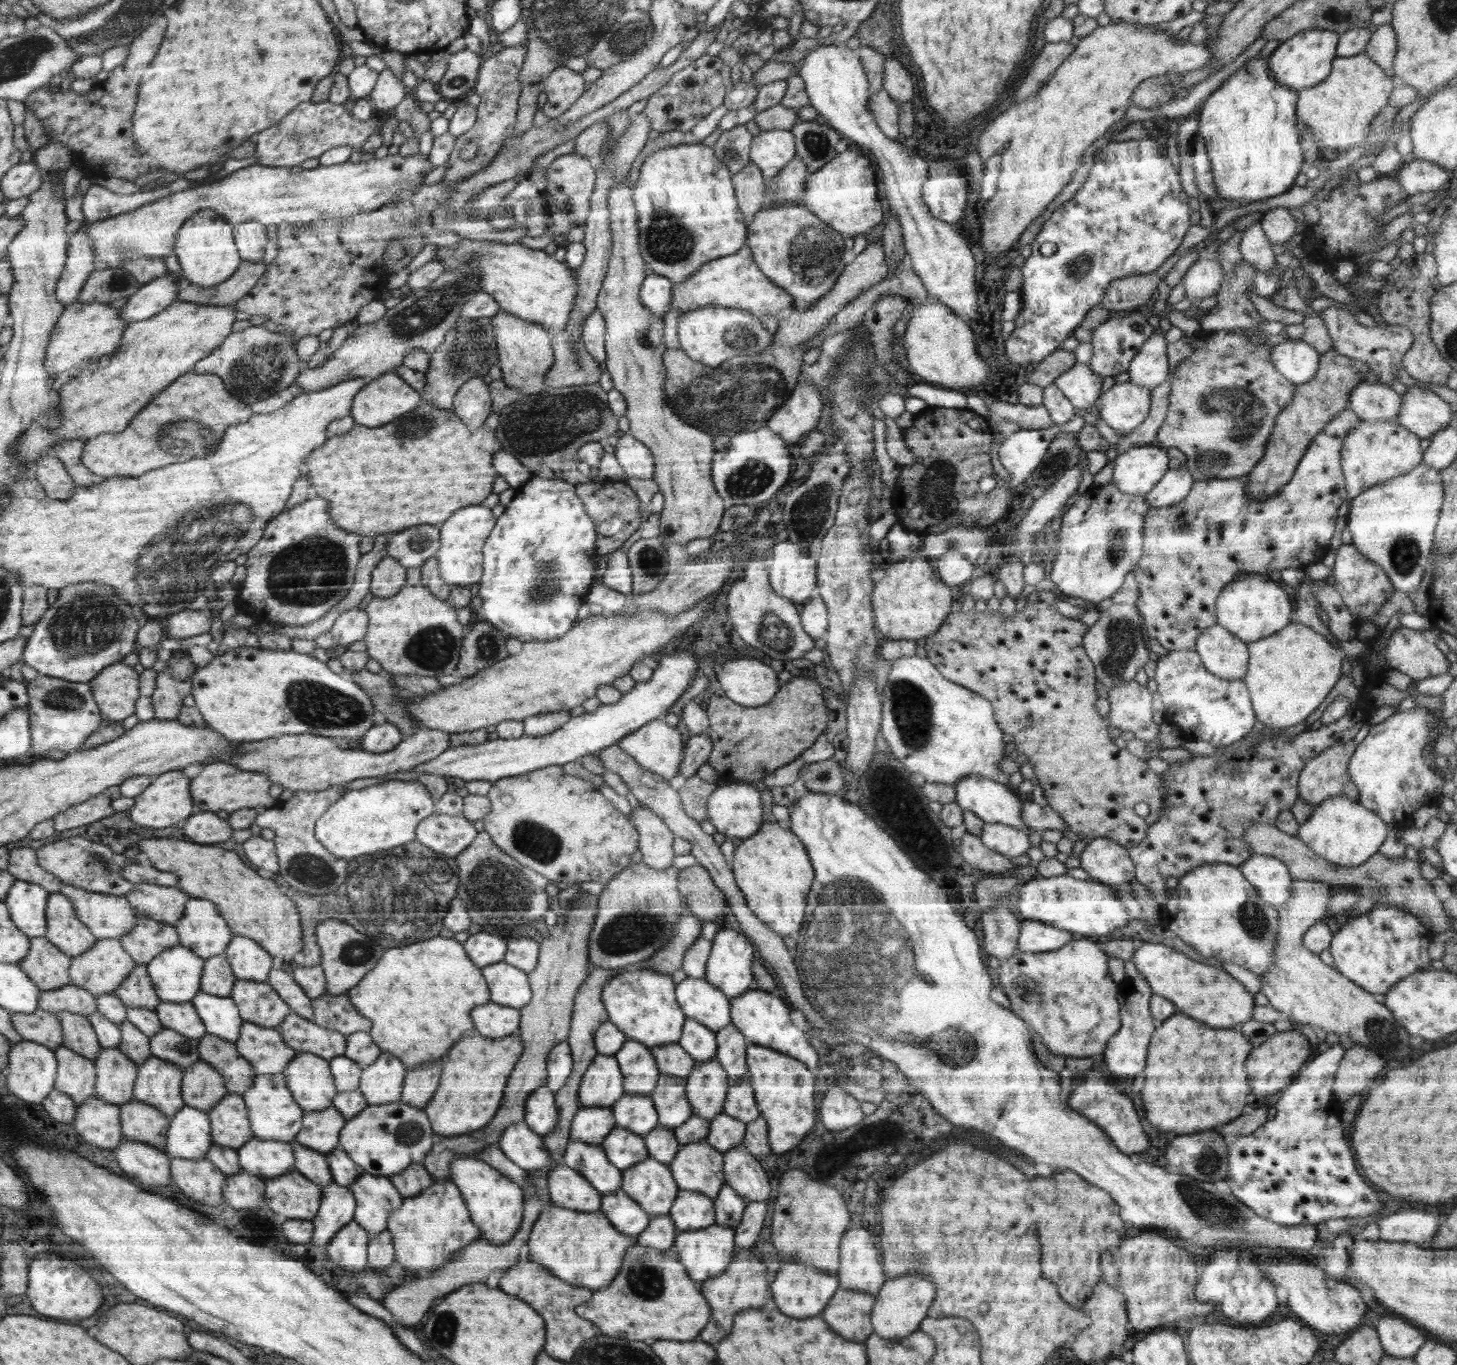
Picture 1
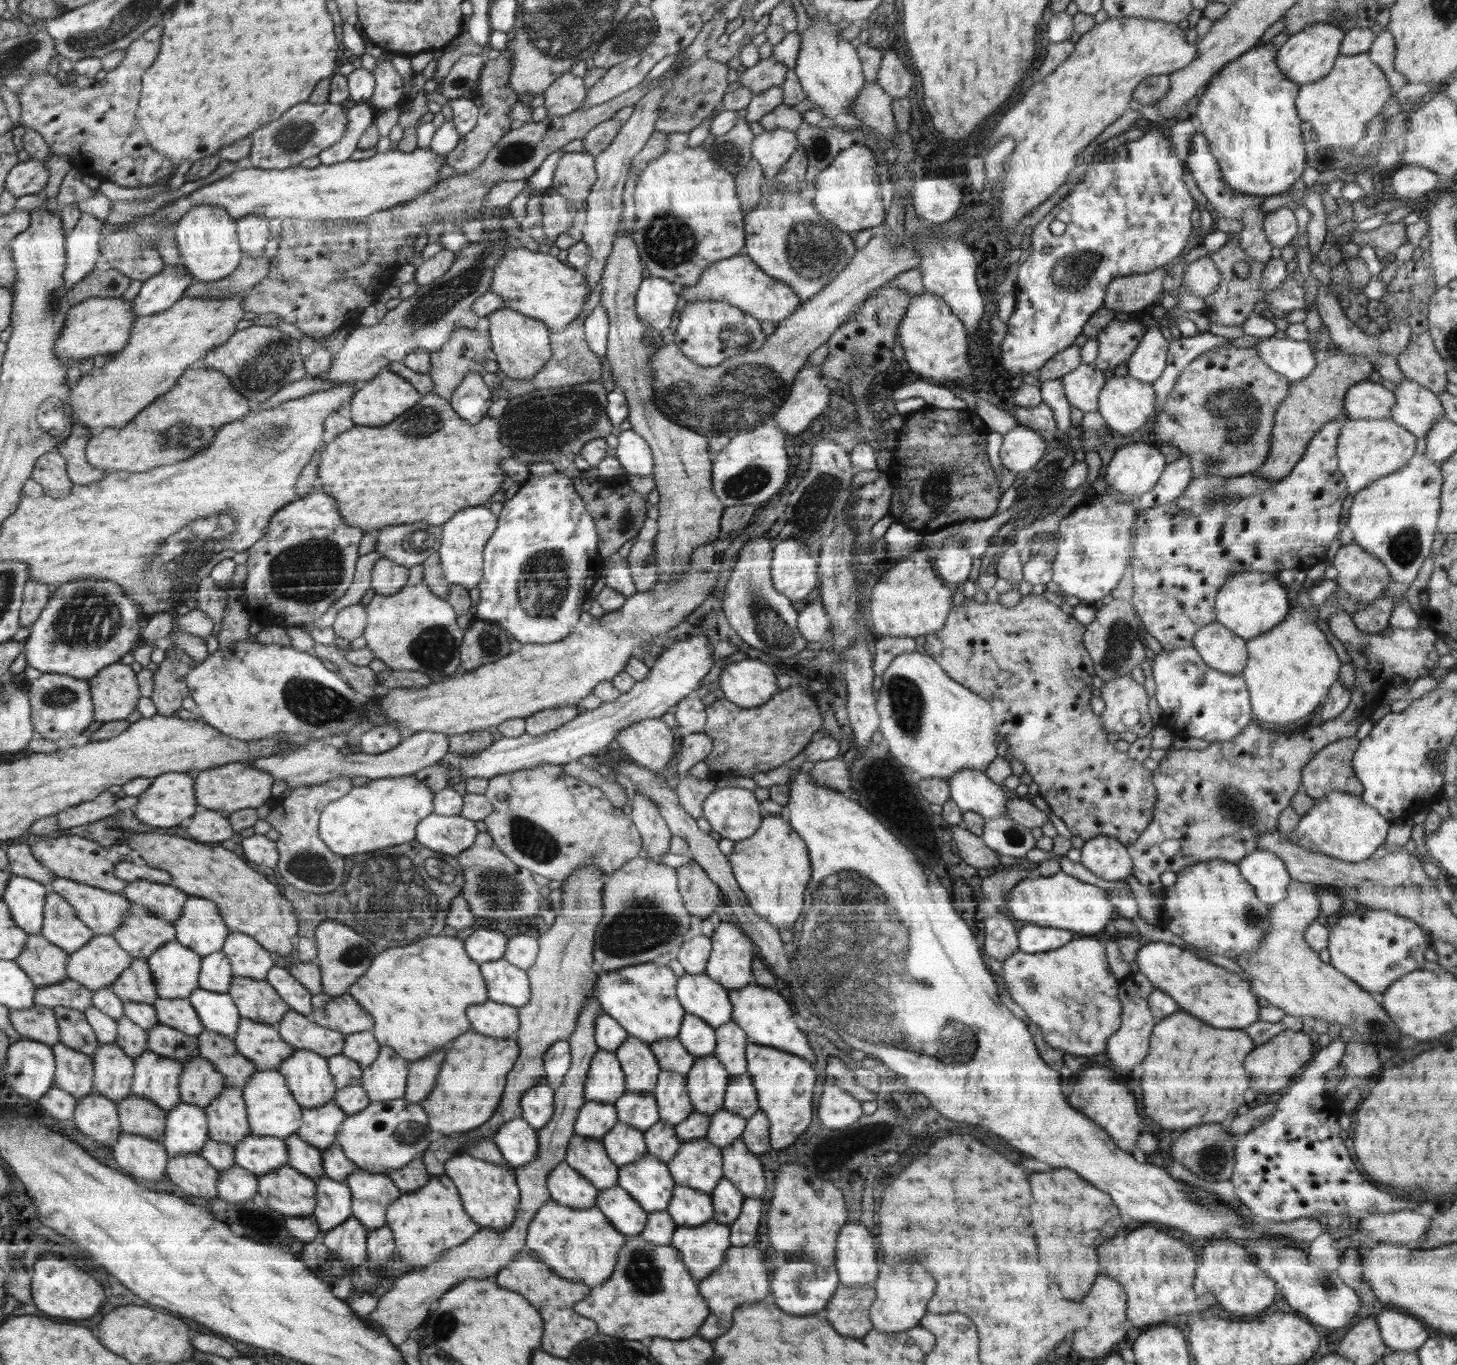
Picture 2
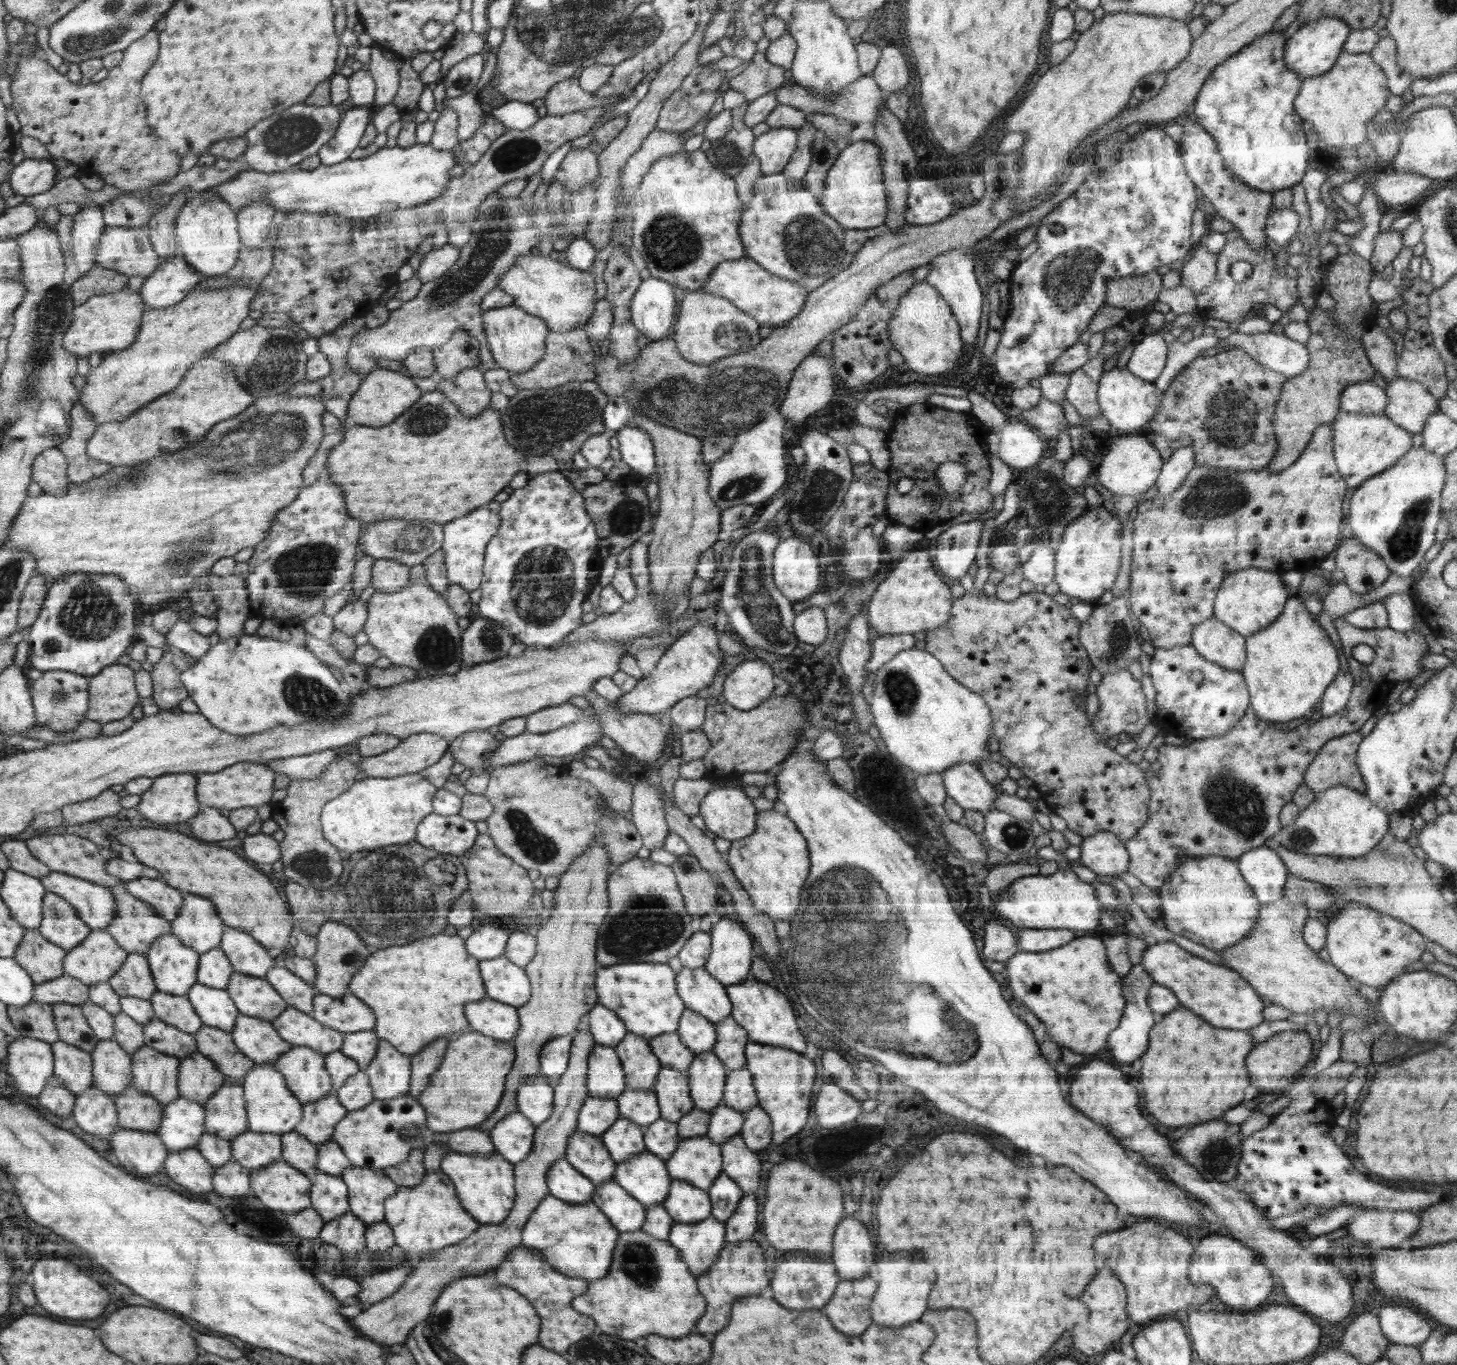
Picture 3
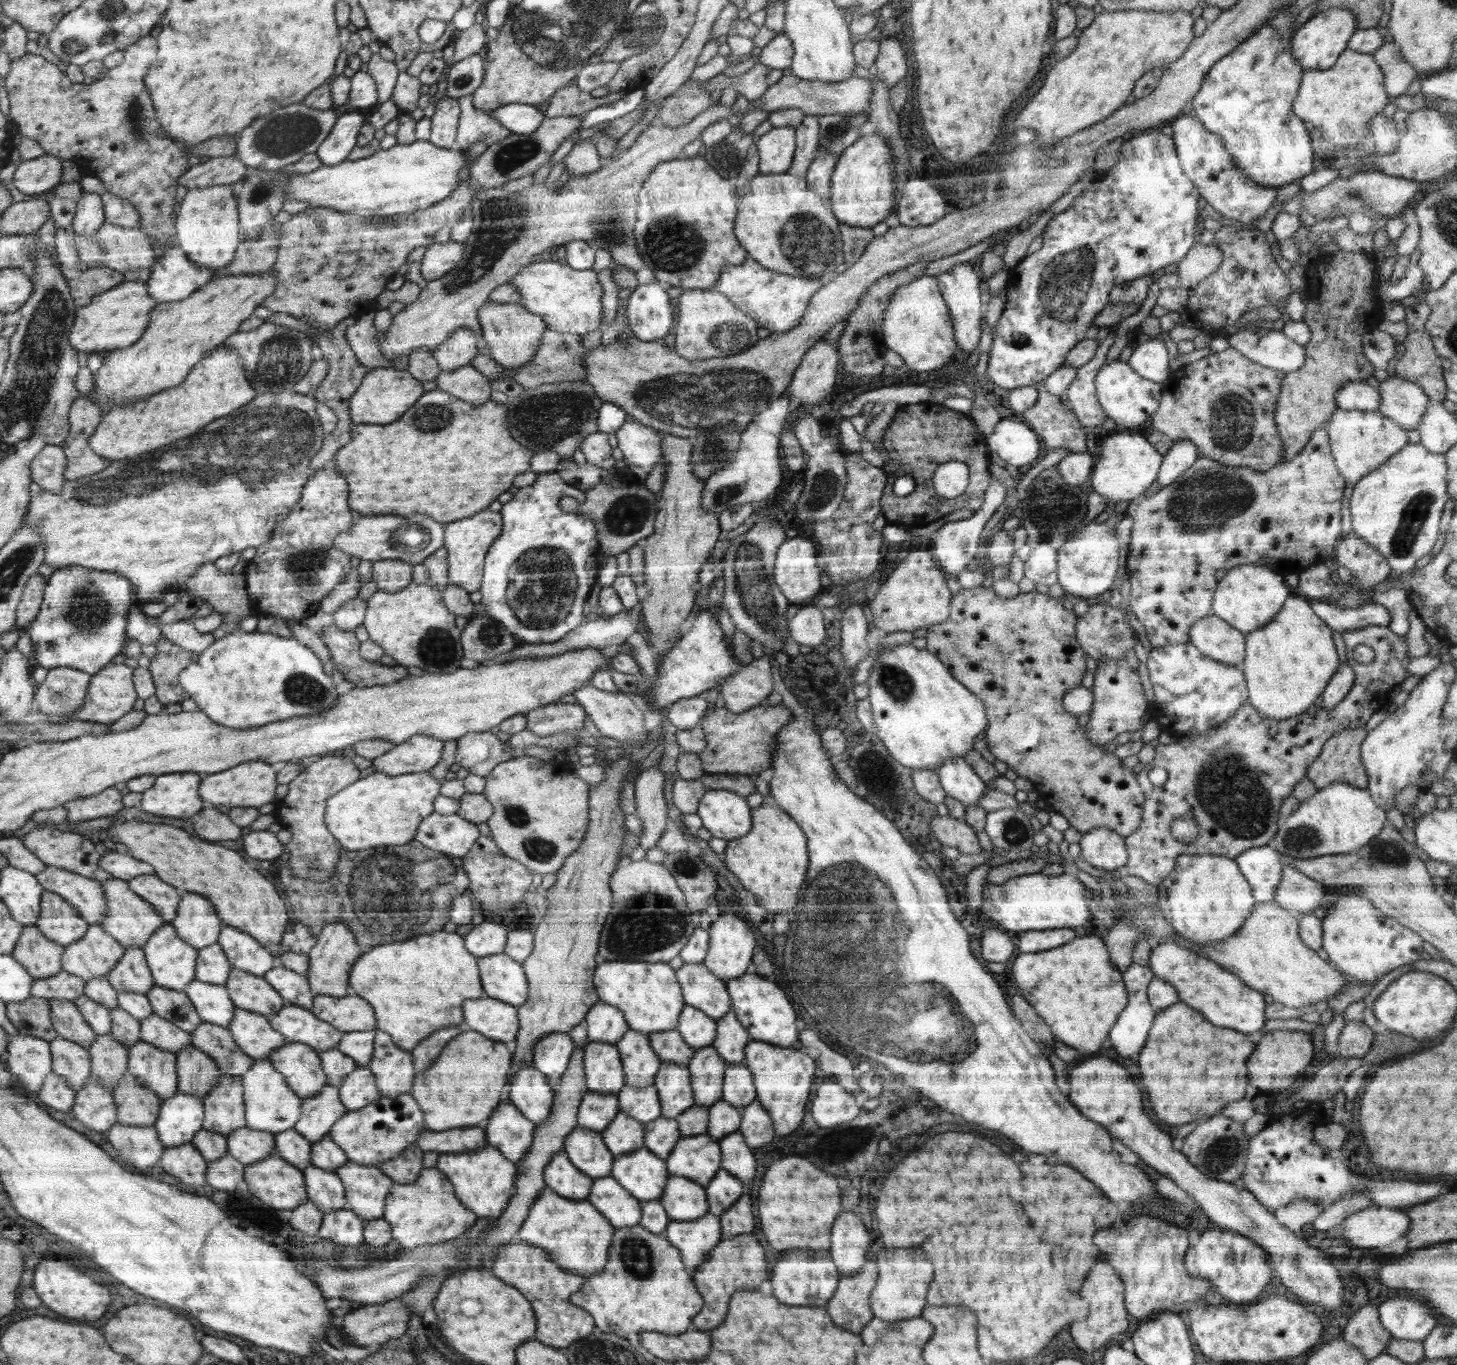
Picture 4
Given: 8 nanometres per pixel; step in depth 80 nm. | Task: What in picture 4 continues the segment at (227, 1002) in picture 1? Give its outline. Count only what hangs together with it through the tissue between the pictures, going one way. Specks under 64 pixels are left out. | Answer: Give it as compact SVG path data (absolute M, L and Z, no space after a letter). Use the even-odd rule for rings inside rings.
M192 981L183 990L195 1006L203 1022L230 1026L237 1009L225 985Z

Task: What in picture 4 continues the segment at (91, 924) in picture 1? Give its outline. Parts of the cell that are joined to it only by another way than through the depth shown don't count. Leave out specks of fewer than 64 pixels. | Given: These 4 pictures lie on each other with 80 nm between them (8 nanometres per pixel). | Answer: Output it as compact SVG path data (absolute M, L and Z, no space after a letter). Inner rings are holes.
M49 866L48 870L37 876L47 891L60 894L78 908L90 924L100 926L99 922L106 916L108 908L103 884L56 866Z

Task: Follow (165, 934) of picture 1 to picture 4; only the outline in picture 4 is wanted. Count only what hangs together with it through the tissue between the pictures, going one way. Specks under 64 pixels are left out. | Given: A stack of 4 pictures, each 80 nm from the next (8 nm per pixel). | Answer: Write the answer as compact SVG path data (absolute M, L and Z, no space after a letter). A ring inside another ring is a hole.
M113 878L104 882L103 888L107 892L108 908L106 916L99 922L100 927L124 947L144 948L148 940L152 938L152 934L156 934L156 930L160 930L167 920L155 910L150 902L136 895L126 881Z

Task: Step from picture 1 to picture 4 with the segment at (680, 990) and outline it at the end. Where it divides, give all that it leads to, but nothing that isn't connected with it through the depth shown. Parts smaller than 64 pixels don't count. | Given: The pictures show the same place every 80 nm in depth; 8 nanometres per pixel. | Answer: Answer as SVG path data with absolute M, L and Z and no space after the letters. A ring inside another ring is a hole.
M703 962L684 963L676 974L684 982L683 998L687 1006L694 1006L713 1019L726 1016L734 1008L725 981L709 971Z

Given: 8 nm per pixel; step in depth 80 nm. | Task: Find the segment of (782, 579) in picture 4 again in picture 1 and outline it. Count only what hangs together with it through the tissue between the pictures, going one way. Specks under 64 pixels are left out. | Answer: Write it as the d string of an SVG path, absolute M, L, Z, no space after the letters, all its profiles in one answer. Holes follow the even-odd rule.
M778 541L769 558L772 590L798 606L812 596L816 588L816 560L795 542Z

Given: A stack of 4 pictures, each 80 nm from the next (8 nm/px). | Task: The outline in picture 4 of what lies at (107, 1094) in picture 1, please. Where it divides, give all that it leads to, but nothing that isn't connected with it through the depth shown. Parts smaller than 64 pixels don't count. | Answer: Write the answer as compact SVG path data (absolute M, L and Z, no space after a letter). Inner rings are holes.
M111 1033L97 1036L88 1050L91 1055L91 1072L100 1084L113 1089L128 1074L130 1051Z

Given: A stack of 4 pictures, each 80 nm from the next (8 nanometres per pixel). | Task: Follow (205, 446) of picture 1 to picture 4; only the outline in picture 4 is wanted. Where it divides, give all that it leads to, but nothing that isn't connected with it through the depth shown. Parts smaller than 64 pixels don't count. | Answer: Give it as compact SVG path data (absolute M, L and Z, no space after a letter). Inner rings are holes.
M222 348L216 350L216 354L208 354L203 360L196 365L196 370L192 370L192 374L188 374L188 382L184 382L184 386L164 390L134 404L114 406L103 416L88 439L90 450L111 461L153 453L174 440L198 432L212 420L226 416L236 408L243 408L255 399L256 391L245 375L245 362L234 350Z

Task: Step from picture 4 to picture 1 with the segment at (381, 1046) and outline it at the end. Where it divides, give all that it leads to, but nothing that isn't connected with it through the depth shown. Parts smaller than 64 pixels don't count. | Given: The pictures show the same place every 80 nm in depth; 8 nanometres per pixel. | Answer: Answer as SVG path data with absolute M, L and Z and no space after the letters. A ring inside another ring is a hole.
M381 1051L380 1056L363 1069L359 1089L372 1105L398 1101L407 1071L405 1064L395 1054Z

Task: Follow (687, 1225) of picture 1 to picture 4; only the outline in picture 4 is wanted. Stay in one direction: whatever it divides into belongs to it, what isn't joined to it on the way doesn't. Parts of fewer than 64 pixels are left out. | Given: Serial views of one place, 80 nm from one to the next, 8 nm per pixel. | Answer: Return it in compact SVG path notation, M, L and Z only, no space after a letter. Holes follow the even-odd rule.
M670 1174L660 1204L674 1221L691 1221L710 1212L706 1188L686 1177Z

